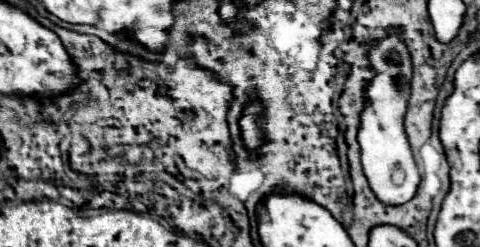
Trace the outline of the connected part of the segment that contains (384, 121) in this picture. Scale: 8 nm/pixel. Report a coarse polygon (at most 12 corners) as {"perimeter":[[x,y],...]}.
{"perimeter":[[370,42],[376,76],[358,142],[376,198],[400,206],[420,174],[404,132],[410,52]]}

